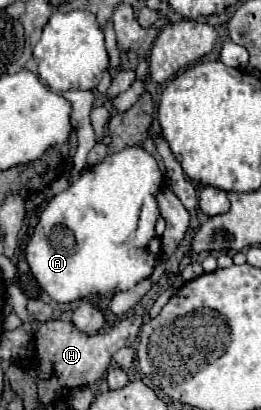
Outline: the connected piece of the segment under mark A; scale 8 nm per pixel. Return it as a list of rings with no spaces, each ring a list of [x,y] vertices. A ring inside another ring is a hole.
[[[127,146],[85,168],[67,190],[51,198],[27,244],[25,258],[39,286],[55,302],[73,302],[93,294],[109,298],[149,278],[161,254],[161,238],[155,234],[155,222],[161,216],[155,192],[161,184],[163,174],[143,146]],[[129,182],[153,184],[141,190],[145,196],[139,206],[137,226],[131,230],[125,222]]]

